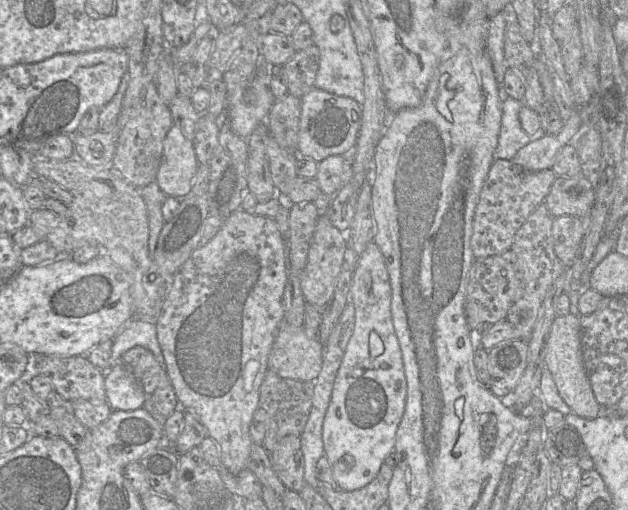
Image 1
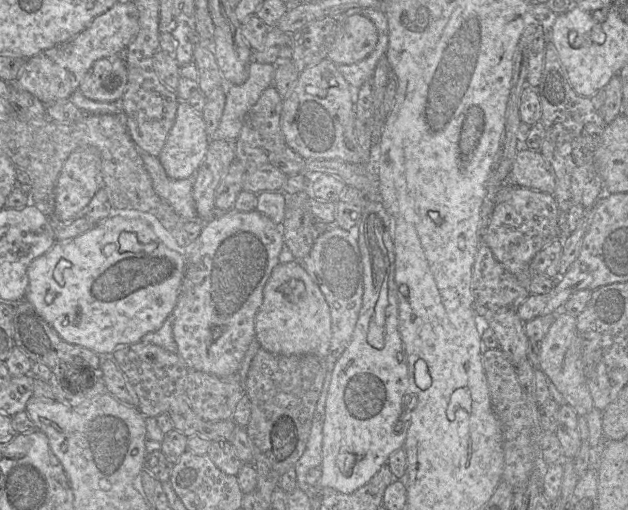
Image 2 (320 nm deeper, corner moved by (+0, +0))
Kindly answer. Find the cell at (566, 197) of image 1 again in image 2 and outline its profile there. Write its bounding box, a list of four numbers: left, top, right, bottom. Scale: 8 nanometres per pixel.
[509,146,554,194]

